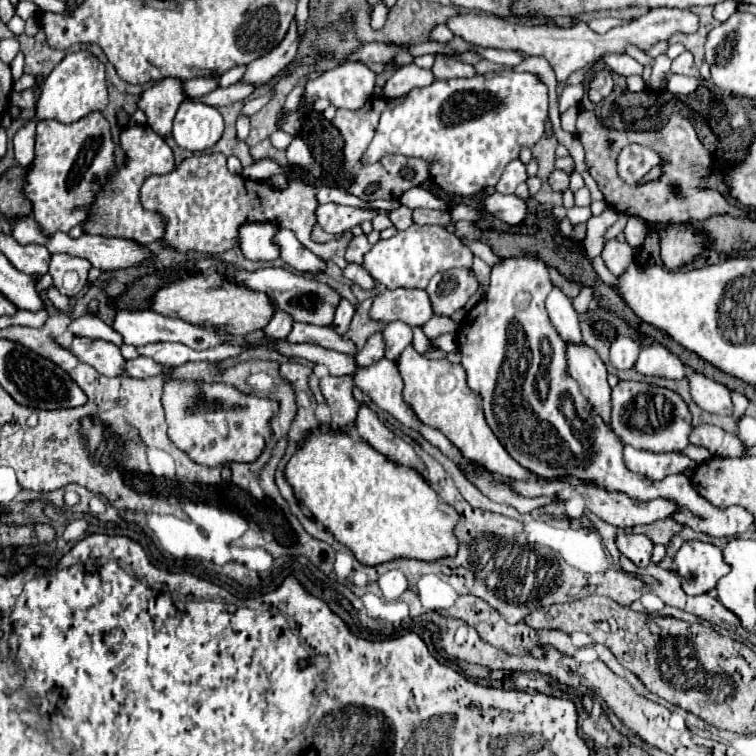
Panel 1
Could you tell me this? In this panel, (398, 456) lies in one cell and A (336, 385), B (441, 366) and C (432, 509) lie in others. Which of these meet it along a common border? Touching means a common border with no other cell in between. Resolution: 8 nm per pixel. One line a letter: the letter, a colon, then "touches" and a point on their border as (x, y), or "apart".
A: touches (357, 413)
B: apart
C: touches (385, 456)

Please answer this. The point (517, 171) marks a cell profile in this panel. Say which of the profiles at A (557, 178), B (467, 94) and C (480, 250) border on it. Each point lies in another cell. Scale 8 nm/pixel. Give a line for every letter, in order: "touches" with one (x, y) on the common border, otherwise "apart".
A: apart
B: touches (504, 169)
C: apart

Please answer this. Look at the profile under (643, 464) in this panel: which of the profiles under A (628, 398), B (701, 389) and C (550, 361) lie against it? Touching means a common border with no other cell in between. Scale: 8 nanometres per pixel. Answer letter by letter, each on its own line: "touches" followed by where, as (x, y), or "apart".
A: touches (649, 450)
B: apart
C: touches (640, 473)

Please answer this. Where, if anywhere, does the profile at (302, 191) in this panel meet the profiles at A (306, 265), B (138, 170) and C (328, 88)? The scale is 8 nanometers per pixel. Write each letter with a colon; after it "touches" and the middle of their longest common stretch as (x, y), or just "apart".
A: touches (301, 242)
B: touches (150, 209)
C: apart

